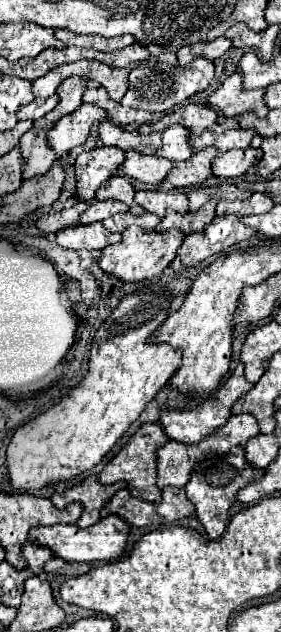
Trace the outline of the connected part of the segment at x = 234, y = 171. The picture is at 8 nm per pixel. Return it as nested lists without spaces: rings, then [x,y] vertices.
[[[231,149],[227,153],[217,153],[213,161],[213,175],[219,179],[245,175],[251,165],[257,163],[259,149]]]

